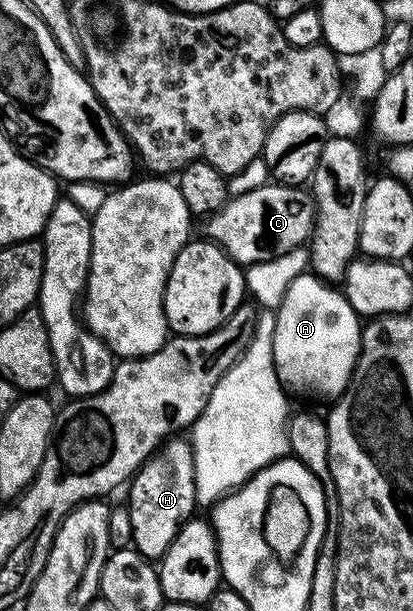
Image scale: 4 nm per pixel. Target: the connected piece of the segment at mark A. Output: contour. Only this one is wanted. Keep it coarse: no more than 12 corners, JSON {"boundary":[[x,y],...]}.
{"boundary":[[307,271],[272,341],[291,394],[339,398],[360,356],[339,290]]}

